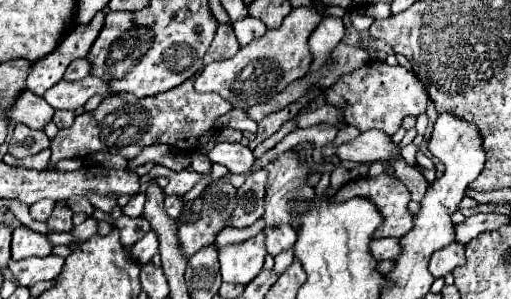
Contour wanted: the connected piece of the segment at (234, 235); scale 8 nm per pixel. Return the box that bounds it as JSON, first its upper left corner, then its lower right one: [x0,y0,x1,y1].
[215,220,265,248]

